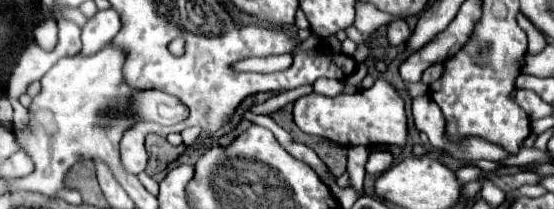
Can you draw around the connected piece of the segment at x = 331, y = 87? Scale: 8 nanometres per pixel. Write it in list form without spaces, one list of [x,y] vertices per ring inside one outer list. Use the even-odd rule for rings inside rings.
[[[320,78],[314,82],[314,92],[324,94],[324,96],[338,96],[344,92],[344,82],[342,80],[330,80],[330,78]]]

